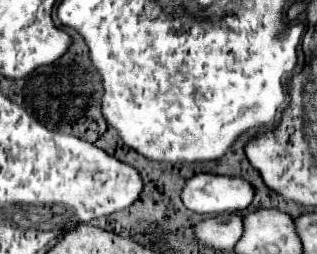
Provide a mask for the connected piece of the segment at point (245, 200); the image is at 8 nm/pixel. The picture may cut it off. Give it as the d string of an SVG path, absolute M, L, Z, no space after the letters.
M214 173L194 175L182 191L182 203L202 215L240 213L252 203L252 197L254 187L246 179Z

